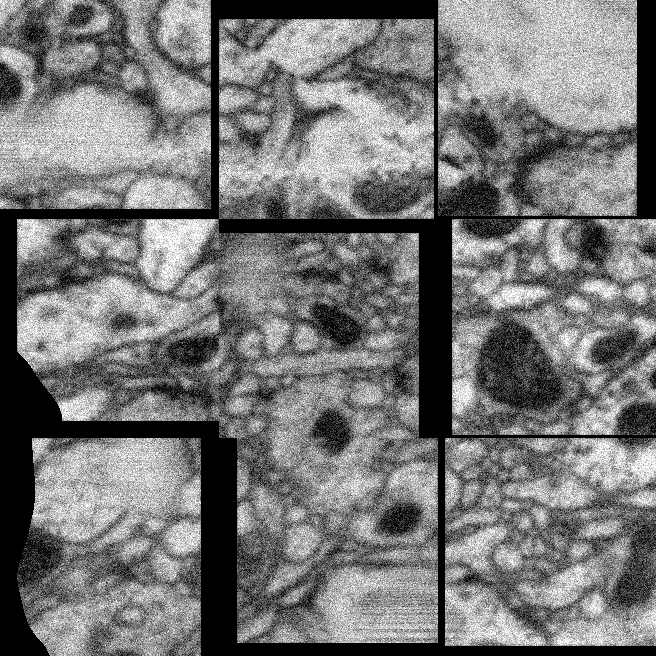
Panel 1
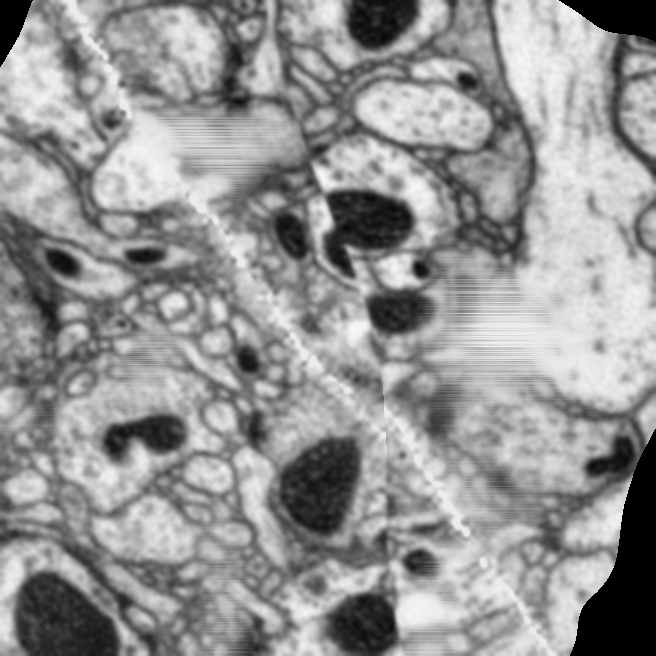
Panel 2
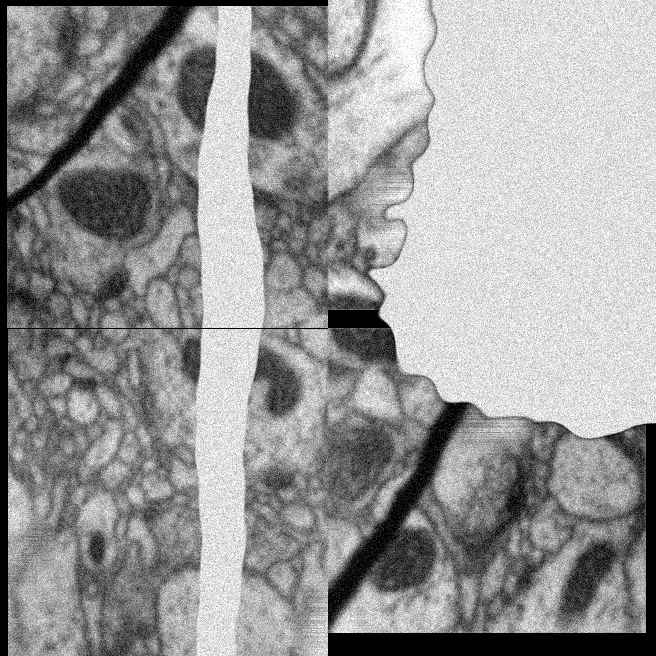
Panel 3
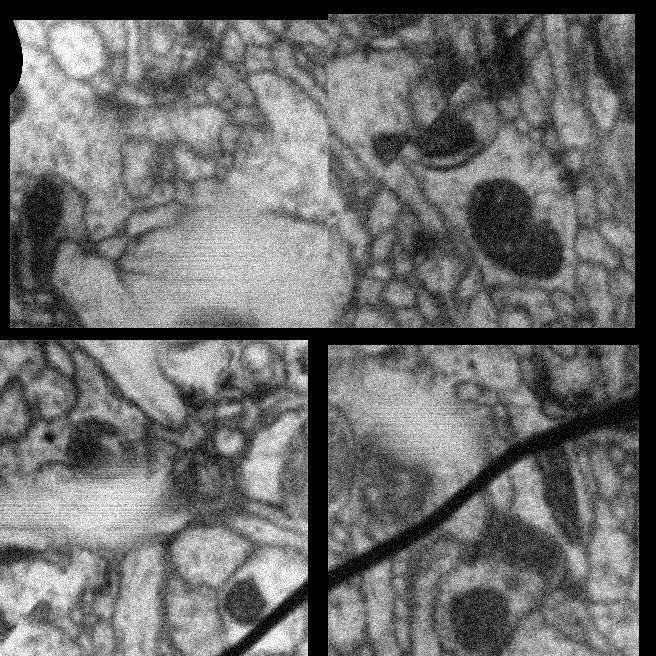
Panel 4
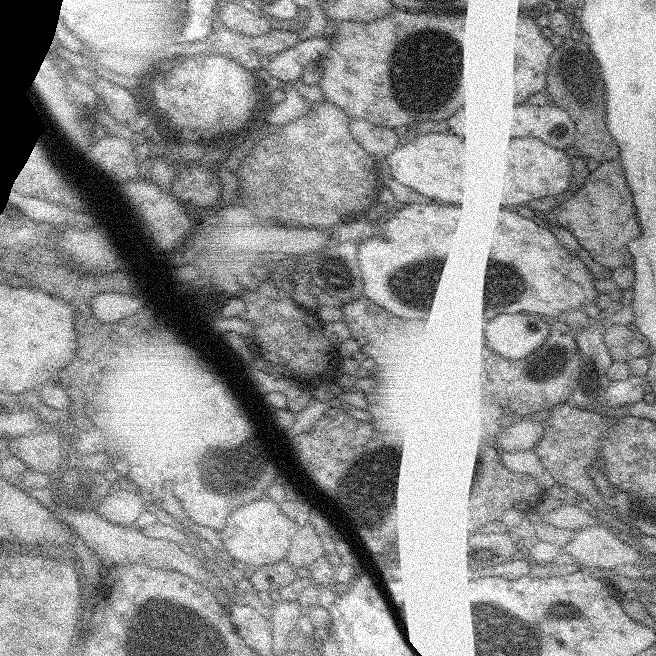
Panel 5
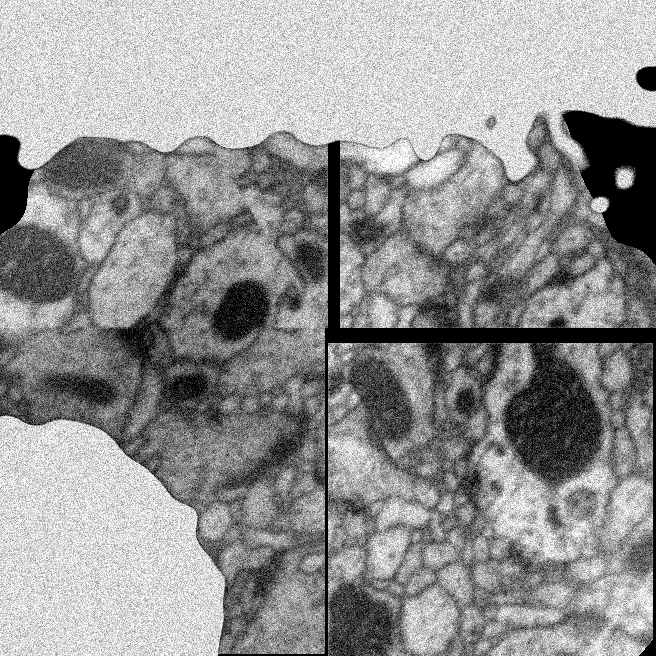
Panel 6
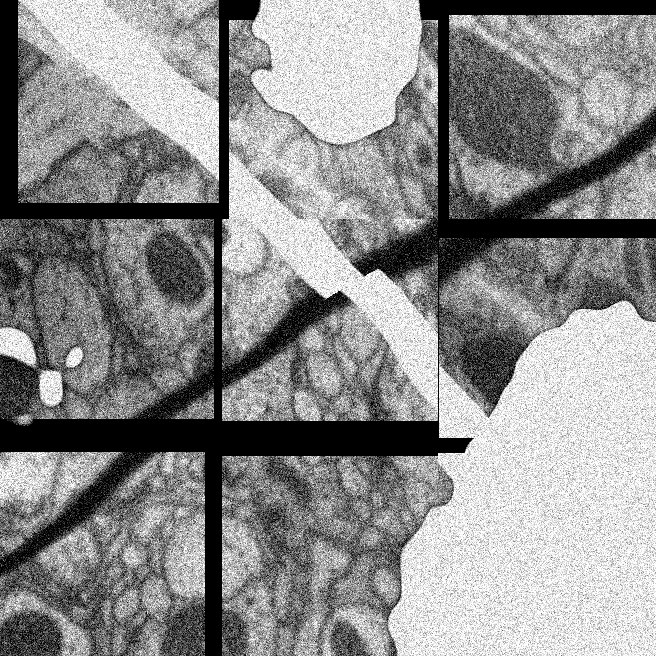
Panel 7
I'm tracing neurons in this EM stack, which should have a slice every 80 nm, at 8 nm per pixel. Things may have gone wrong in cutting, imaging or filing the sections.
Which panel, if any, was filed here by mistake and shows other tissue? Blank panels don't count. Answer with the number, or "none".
4

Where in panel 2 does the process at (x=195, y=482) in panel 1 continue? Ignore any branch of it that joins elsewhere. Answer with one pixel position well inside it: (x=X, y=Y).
(x=9, y=400)

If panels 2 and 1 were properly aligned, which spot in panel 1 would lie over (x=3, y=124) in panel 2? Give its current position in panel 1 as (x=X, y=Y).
(x=39, y=291)

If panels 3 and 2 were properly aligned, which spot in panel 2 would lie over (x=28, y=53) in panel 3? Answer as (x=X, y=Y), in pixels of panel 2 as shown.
(x=496, y=428)

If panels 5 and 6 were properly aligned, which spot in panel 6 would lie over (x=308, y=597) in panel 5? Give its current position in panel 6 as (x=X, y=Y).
(x=480, y=552)

